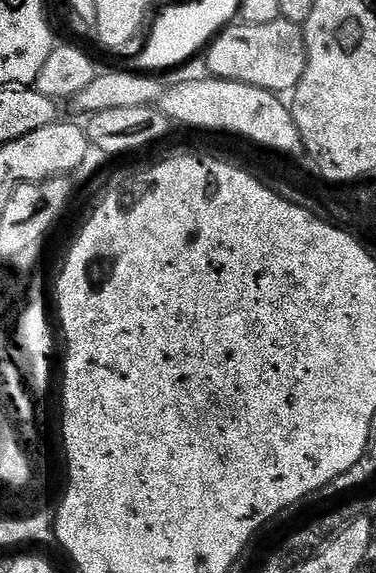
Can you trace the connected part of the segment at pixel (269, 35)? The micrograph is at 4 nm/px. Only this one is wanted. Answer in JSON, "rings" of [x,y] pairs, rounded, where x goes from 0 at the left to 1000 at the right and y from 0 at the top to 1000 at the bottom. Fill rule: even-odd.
{"rings":[[[745,35],[726,42],[614,42],[582,54],[548,82],[551,122],[564,136],[660,143],[734,161],[782,159],[816,117],[816,79],[798,40]]]}

